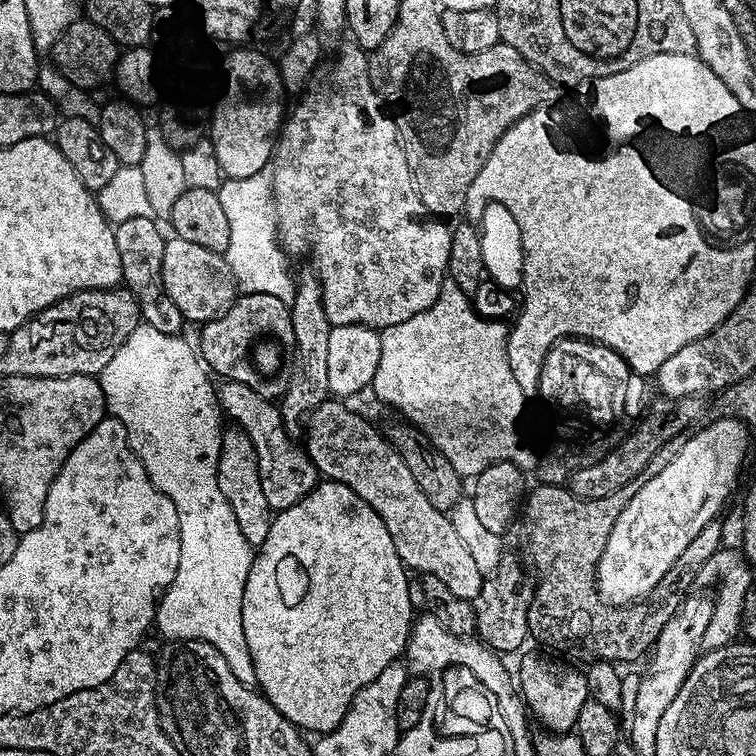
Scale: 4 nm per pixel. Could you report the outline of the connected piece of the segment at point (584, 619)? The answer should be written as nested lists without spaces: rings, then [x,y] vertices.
[[[688,429],[666,442],[637,478],[614,490],[614,494],[606,494],[606,498],[583,500],[558,484],[537,483],[536,489],[527,493],[522,504],[522,560],[534,577],[532,605],[528,611],[528,631],[533,641],[536,639],[538,643],[553,648],[548,650],[569,661],[581,660],[580,664],[584,666],[597,660],[610,660],[617,666],[624,666],[627,660],[644,658],[651,653],[658,634],[662,634],[662,626],[670,622],[685,596],[689,595],[691,588],[688,587],[698,580],[704,563],[722,546],[704,544],[704,540],[700,540],[700,544],[690,542],[678,557],[675,569],[662,578],[659,590],[635,604],[605,604],[596,589],[596,571],[602,558],[606,526],[618,522],[618,515],[622,514],[630,499],[675,459],[693,434],[694,430]]]

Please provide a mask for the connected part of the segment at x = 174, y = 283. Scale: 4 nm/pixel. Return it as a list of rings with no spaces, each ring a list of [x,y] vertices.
[[[178,235],[165,239],[162,282],[166,286],[166,294],[170,294],[174,306],[182,310],[185,321],[188,322],[217,320],[236,301],[238,295],[235,276],[231,273],[225,257],[214,250],[206,250],[206,246],[186,242],[186,238]]]

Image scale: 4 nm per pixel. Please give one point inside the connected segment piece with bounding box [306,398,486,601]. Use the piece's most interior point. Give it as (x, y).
(343, 447)

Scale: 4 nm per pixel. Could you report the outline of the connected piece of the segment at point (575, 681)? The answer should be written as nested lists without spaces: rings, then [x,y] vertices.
[[[526,654],[521,655],[518,666],[518,690],[532,710],[533,714],[541,721],[545,729],[551,732],[569,733],[576,727],[578,714],[582,706],[588,701],[588,678],[581,669],[574,669],[571,663],[556,659],[551,655]]]

